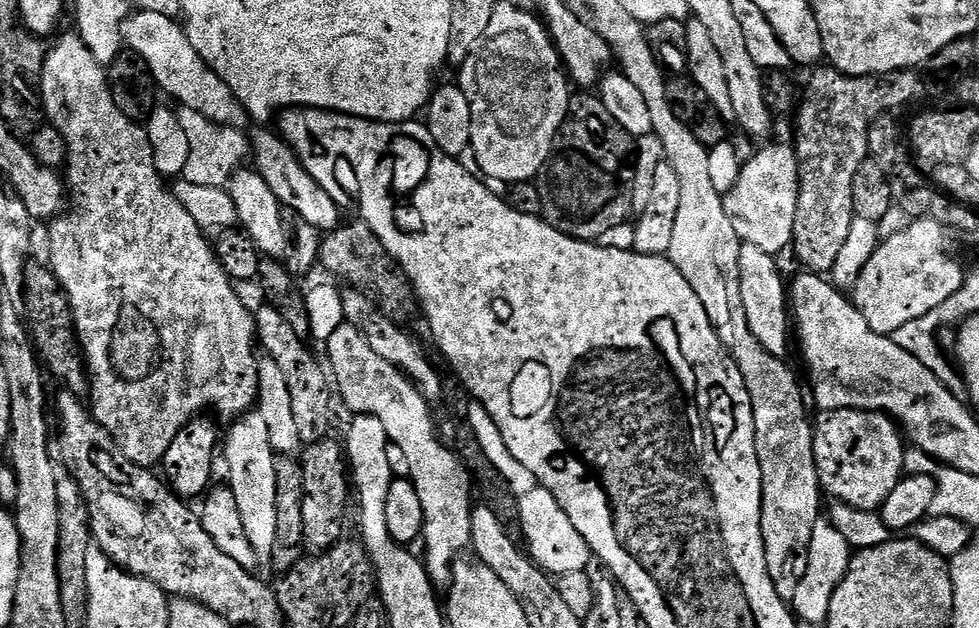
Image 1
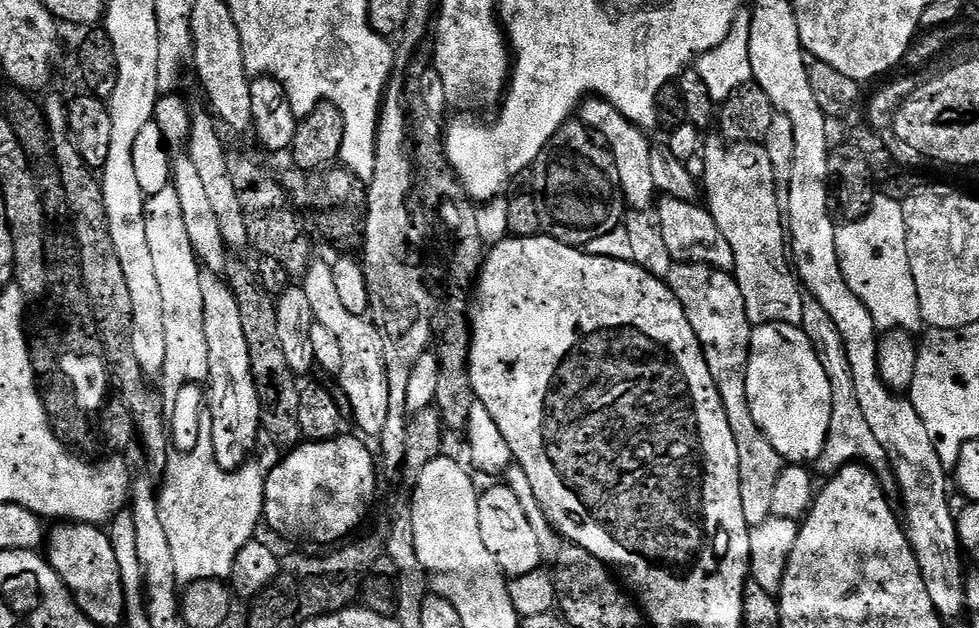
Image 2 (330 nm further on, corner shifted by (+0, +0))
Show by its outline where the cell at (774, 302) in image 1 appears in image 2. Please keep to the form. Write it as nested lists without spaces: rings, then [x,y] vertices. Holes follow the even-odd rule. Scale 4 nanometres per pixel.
[[[777,323],[759,325],[747,353],[744,385],[748,402],[770,446],[792,466],[819,461],[834,413],[830,378],[816,351],[817,345],[802,327]]]

